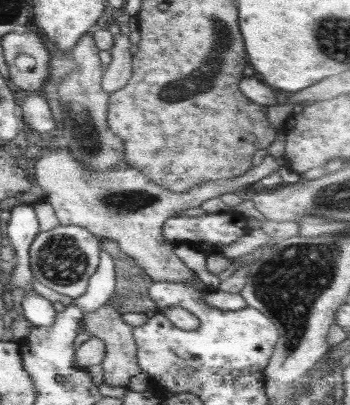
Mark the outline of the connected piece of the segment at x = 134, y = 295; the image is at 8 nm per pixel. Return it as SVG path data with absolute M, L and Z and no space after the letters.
M106 239L100 245L115 265L116 286L113 294L114 299L118 299L118 313L155 313L156 302L148 292L154 280L135 264L132 257L122 252L114 240Z

